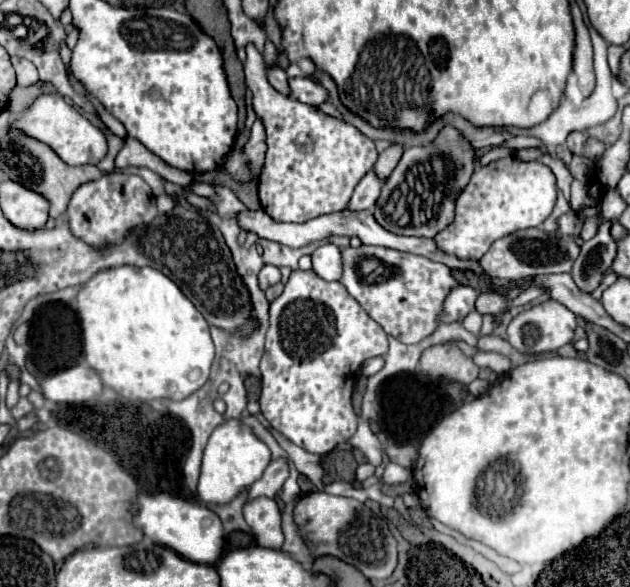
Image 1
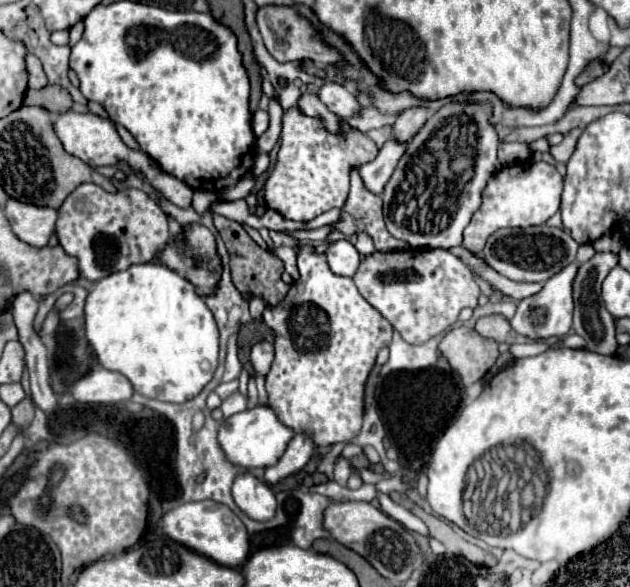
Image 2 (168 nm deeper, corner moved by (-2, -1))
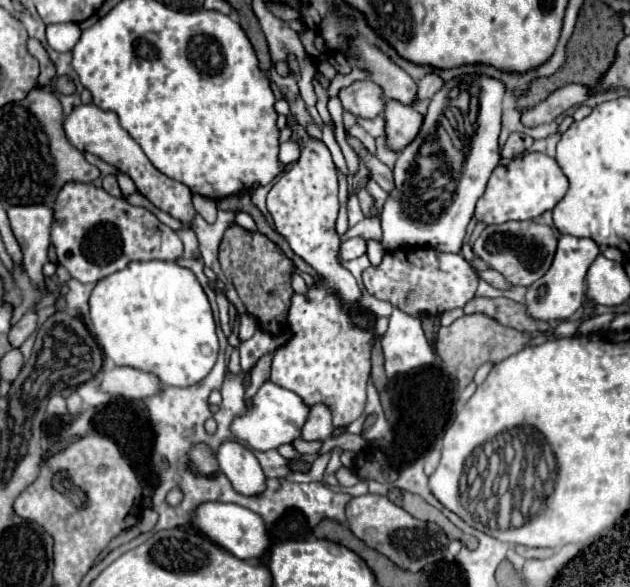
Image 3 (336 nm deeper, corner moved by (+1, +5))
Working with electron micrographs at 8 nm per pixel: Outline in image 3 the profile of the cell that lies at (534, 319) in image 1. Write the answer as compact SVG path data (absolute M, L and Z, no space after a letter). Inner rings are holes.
M560 235L558 237L558 247L556 247L556 255L552 261L552 267L548 269L548 273L532 283L526 291L526 305L532 317L542 319L542 321L550 321L550 319L568 319L584 301L584 289L586 289L586 271L588 265L598 257L598 245L592 239L578 239L572 235Z

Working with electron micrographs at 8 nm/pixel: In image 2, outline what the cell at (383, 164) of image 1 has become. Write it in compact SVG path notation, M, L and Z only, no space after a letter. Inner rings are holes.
M411 107L405 113L401 113L393 125L393 139L397 143L409 143L417 131L427 121L427 109L425 107Z

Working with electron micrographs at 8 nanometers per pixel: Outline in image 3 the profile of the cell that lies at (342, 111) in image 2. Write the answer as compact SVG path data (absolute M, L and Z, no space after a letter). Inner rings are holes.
M356 81L340 91L340 101L344 111L356 117L374 119L384 113L384 91L374 81Z

